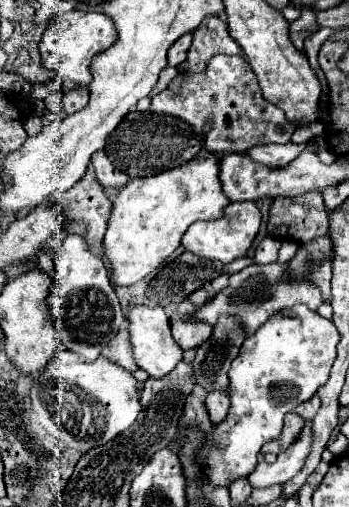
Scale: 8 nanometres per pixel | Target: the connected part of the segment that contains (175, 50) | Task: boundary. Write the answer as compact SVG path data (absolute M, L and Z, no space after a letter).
M186 33L186 35L182 35L182 37L170 47L168 59L170 59L170 65L172 65L172 67L176 67L176 65L180 65L180 63L186 61L186 53L188 53L190 45L192 45L192 33Z

